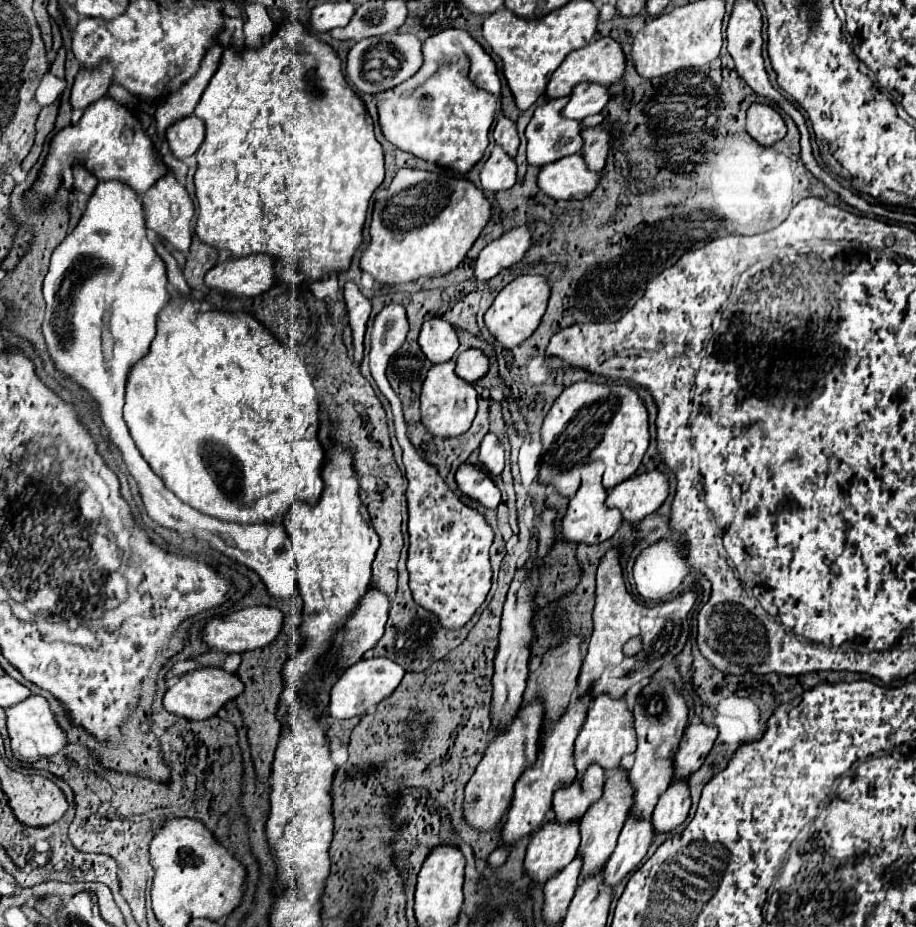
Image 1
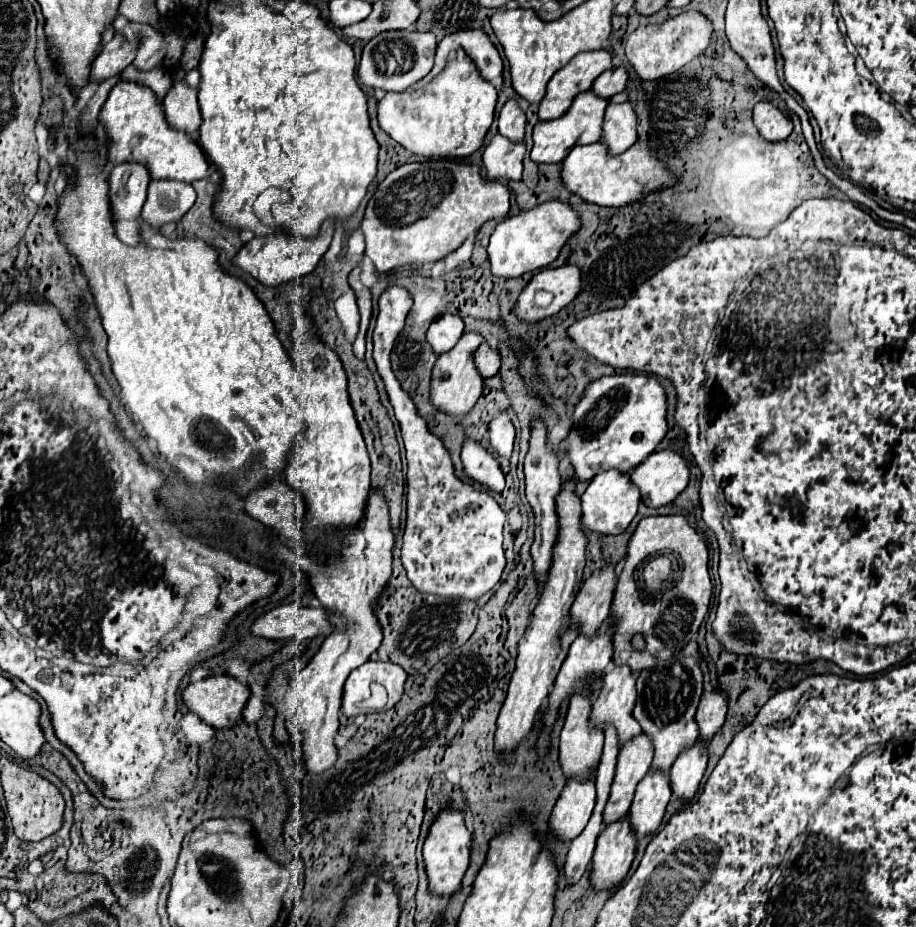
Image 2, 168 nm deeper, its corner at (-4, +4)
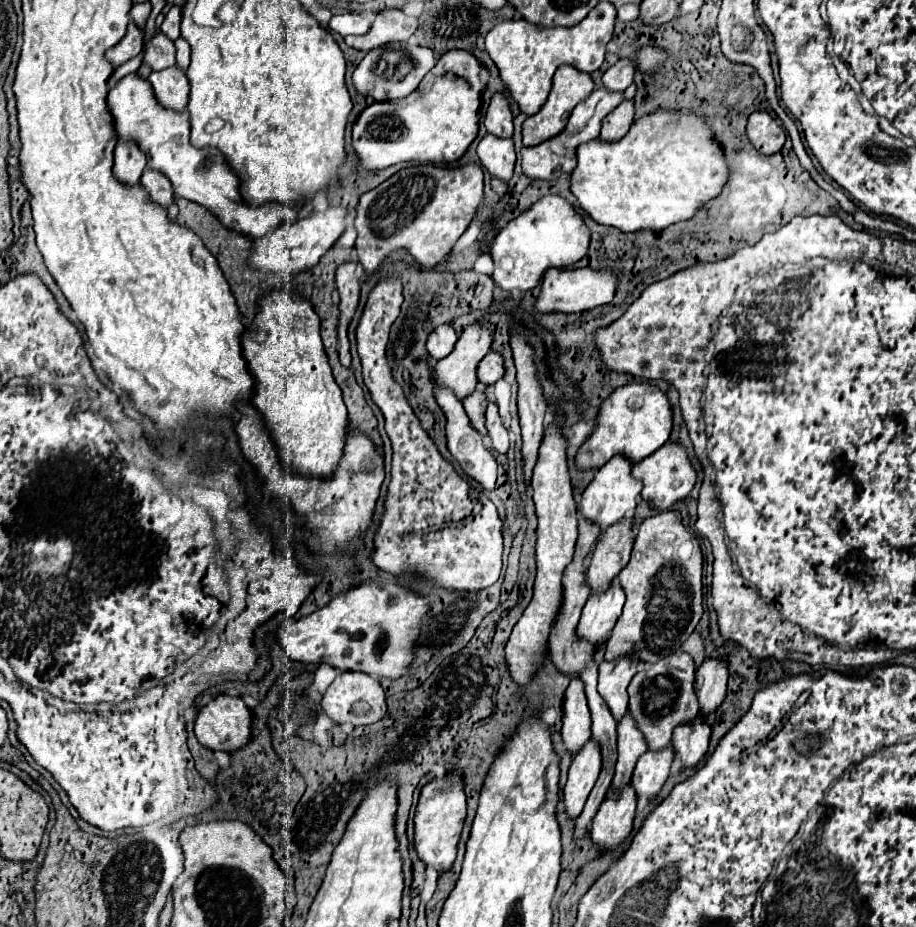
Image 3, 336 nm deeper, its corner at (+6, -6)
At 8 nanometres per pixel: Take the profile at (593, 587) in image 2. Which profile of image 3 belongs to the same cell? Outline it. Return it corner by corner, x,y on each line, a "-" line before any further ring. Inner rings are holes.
625,518
617,528
609,528
605,538
597,542
597,548
591,554
591,564
585,572
585,580
591,588
591,594
605,592
609,582
625,568
629,562
629,550
633,546
631,520

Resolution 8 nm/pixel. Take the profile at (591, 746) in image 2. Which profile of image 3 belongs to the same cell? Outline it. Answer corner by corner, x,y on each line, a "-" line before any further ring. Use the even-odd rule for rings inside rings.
571,680
569,688
565,690
561,736
571,756
575,756
591,740
591,716
579,680

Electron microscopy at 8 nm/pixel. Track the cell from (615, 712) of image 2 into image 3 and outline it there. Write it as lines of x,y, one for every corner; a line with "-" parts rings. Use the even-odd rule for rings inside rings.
625,656
613,662
599,664
599,694
607,702
613,718
619,722
627,714
627,684
635,676
639,660

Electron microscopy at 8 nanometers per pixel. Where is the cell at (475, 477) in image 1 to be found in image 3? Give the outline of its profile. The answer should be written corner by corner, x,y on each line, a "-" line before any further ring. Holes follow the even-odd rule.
435,386
435,398
437,398
439,406
443,408
443,412
447,416
447,446
449,446
449,452
459,462
459,466
463,468
465,474
469,474
485,490
493,490
495,488
495,478
497,478
497,462
493,458
493,454
483,446
483,438
471,426
465,410
463,410
463,404
457,398
453,398
453,392
449,392
447,388
439,388
439,386

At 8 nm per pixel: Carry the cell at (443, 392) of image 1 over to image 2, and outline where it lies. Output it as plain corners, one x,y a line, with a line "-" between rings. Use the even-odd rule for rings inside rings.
467,332
461,336
461,340
451,348
449,352
441,354
433,368
433,380
431,380
431,402
449,414
465,414
469,412
475,402
479,400
483,392
483,376
477,372
473,354
483,344
483,336
477,332

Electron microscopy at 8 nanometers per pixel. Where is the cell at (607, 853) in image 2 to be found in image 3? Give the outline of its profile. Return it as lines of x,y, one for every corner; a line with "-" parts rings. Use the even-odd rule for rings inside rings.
625,786
621,790
611,788
607,792
607,798
603,800
589,832
593,844
601,852
611,852
619,848
631,834
635,804
637,798
631,786

